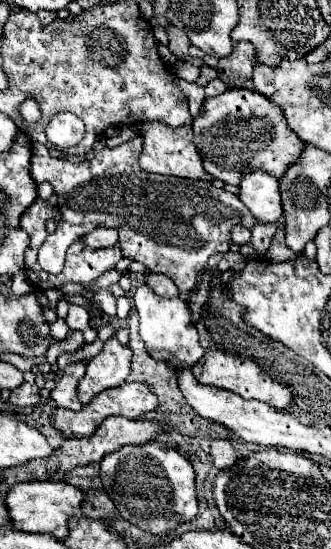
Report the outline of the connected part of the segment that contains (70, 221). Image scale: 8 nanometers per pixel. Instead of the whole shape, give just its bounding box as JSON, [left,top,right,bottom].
[30,135,256,291]

